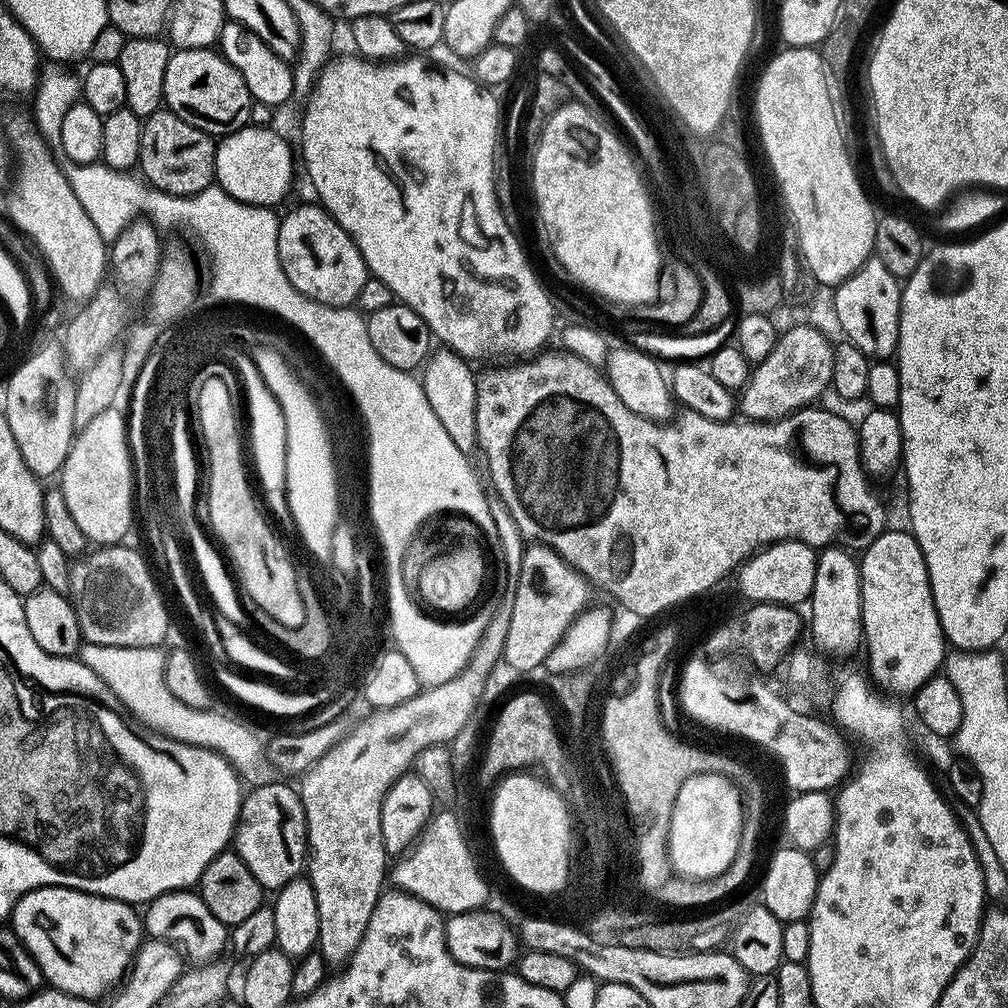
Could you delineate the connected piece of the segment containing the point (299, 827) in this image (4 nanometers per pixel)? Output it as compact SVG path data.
M273 782L271 784L258 784L251 789L252 792L243 797L240 802L240 817L236 819L234 833L234 851L250 866L250 872L265 890L279 890L292 880L297 879L305 871L308 854L308 831L306 830L306 814L300 801L299 791L288 784Z

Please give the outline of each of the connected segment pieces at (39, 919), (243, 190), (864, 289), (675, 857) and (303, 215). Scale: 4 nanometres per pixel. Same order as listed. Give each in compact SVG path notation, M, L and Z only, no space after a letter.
M36 888L33 892L27 892L12 907L10 928L11 931L16 933L20 941L24 943L26 950L32 955L37 966L40 967L40 973L43 974L45 981L51 987L58 992L65 992L71 996L81 996L83 1000L93 1002L99 1001L99 996L105 995L104 997L107 997L125 979L126 973L133 965L133 956L142 943L142 920L133 905L123 904L121 900L112 900L109 896L96 896L93 892L80 892L76 888Z
M272 126L239 128L236 132L229 132L217 143L215 183L226 190L230 198L270 209L275 209L276 204L287 198L296 168L298 172L298 164L292 161L293 145L291 148L275 130Z
M875 258L868 259L854 274L850 274L850 278L835 285L833 300L840 332L848 335L845 336L847 343L858 346L858 350L873 362L888 360L899 349L902 292L897 277Z
M718 774L686 778L678 790L668 827L667 854L672 871L692 880L712 880L722 874L742 847L744 808L739 789L731 779Z
M319 203L300 204L280 216L278 258L286 278L306 298L343 308L356 304L362 286L370 273L354 238Z

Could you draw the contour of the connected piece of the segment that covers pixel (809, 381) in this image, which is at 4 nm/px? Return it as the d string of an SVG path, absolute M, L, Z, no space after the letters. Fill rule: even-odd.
M795 324L788 332L779 333L774 350L770 350L764 361L751 369L748 380L739 389L739 415L752 422L771 422L819 401L832 383L833 347L828 334L808 324Z

